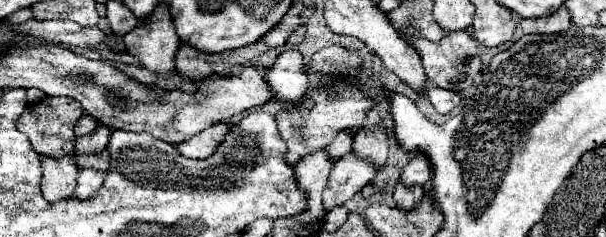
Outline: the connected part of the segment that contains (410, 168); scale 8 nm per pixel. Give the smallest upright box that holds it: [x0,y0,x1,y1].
[399,155,431,187]

